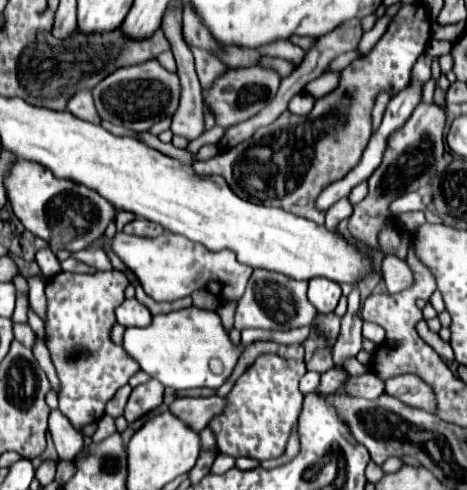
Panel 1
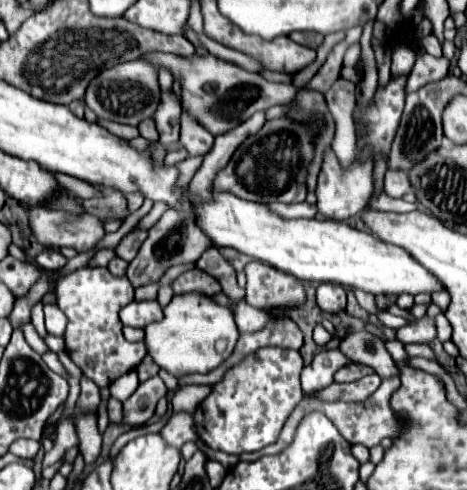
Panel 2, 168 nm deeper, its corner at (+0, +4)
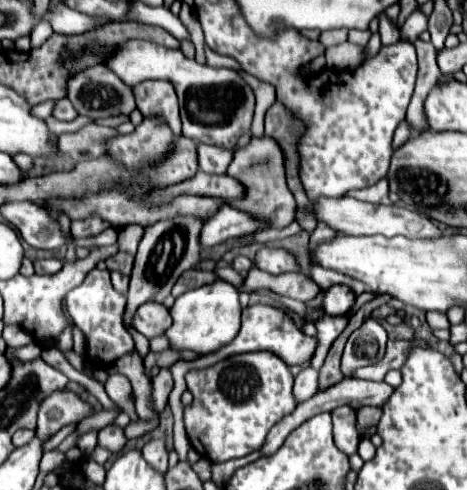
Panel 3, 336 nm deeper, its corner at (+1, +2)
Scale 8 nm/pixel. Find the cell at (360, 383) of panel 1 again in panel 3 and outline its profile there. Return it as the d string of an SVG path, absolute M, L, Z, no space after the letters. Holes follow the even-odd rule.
M343 378L339 384L329 386L327 390L317 392L313 398L309 398L309 400L305 400L305 402L299 402L297 408L295 408L289 416L285 416L283 420L279 420L279 422L271 428L271 432L269 432L269 436L267 436L265 446L261 448L261 452L263 452L265 456L269 456L269 454L273 454L275 450L279 450L279 446L285 442L285 438L287 438L297 426L301 426L305 420L309 420L309 418L315 416L315 414L331 412L333 408L339 408L339 406L351 406L353 410L359 410L359 408L363 408L363 406L383 406L383 404L387 402L387 398L389 398L391 392L393 392L393 388L391 388L387 382L371 382L371 380Z

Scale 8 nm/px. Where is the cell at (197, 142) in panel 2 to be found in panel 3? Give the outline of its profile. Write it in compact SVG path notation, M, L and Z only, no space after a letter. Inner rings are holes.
M197 144L197 156L199 156L199 168L203 172L215 172L215 174L225 174L233 152L231 150L221 150L217 146L209 144Z

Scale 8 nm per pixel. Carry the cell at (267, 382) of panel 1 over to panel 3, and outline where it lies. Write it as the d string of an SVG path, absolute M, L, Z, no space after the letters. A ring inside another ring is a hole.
M265 350L237 354L205 370L191 370L187 388L193 394L193 404L185 408L187 436L191 446L211 462L227 462L259 450L273 424L297 406L289 366Z

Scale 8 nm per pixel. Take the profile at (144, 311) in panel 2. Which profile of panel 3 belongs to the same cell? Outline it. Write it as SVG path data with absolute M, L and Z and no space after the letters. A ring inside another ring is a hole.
M145 302L133 314L131 324L145 338L155 338L155 336L161 336L171 326L171 316L169 316L169 310L163 304Z

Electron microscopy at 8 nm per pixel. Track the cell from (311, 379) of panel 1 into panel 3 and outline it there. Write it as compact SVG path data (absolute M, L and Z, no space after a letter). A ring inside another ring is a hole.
M303 368L295 376L295 386L293 386L293 394L295 394L297 402L309 400L317 392L319 392L319 372L313 368Z

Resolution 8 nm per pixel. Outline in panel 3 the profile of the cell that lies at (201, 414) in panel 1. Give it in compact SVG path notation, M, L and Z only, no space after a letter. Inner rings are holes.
M149 440L145 446L143 446L143 458L159 472L165 472L167 470L167 446L165 446L165 440Z

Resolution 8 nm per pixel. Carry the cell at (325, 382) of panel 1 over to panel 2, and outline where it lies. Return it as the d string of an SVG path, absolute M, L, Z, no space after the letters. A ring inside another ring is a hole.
M346 364L346 366L342 366L342 370L338 370L334 374L334 380L336 382L352 382L352 380L360 380L362 376L368 376L372 372L374 370L364 364Z

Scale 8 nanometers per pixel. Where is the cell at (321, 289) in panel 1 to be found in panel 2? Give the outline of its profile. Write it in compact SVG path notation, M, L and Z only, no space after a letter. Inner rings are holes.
M320 284L316 290L318 306L324 312L340 312L346 308L346 290L340 284Z

